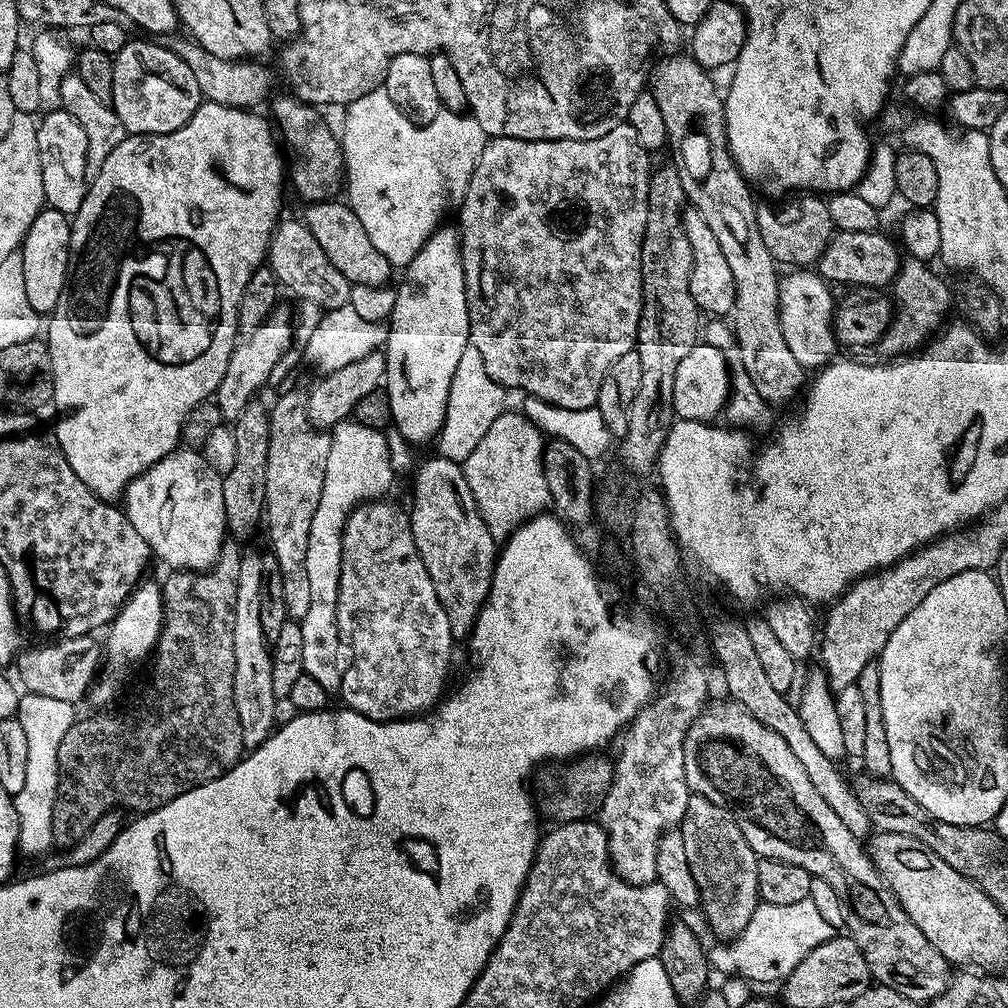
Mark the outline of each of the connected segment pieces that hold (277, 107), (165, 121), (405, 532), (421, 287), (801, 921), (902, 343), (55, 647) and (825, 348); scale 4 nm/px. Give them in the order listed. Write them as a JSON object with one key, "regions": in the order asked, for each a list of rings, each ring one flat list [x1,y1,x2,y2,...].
{"regions":[[[287,95,271,101,273,104,270,116,274,121,275,131,286,149,287,159,290,161,291,187,293,184,297,194,305,196,305,201,308,202,335,200,341,195,346,184,341,137,337,133,335,136,331,126,320,117,321,109,319,107,305,104,295,95]],[[129,39,119,54,112,57,112,65,114,90,111,106,118,114,125,133,137,136,170,134,188,123,188,119,200,109,202,97,194,70,190,70,190,66,186,66,186,62,182,62,182,58,163,43]],[[381,498,366,504,361,504,350,514,342,534,342,570,338,578,338,598,336,599,336,625,340,631,340,639,346,645,346,652,352,655,352,661,347,661,340,678,339,699,347,707,354,709,371,720,402,720,415,718,427,713,441,699,444,684,444,674,448,670,448,663,452,660,452,643,454,637,450,620,446,618,446,610,438,598,438,590,434,590,434,582,430,582,430,574,418,554,418,546,414,546,412,521,409,513,404,512,396,504,387,504,387,499]],[[441,226,414,254,414,258,403,269,404,277,395,285,396,305,388,324,388,375,386,391,390,398,392,424,400,431,404,440,412,444,424,444,435,441,440,435,440,427,446,418,446,406,450,398,450,382,454,378,454,370,458,370,458,361,462,358,462,350,470,347,470,314,466,298,466,282,460,257,460,233,455,227]],[[810,899,790,902,790,906,774,906,760,902,757,903,750,922,746,922,746,930,742,930,740,936,733,936,727,942,716,942,713,948,707,949,708,962,715,971,717,968,728,976,741,976,742,979,753,980,756,984,772,984,775,980,776,983,783,982,792,973,794,966,798,966,798,962,802,962,802,958,806,958,806,954,814,950,814,946,822,946,822,942,826,942,833,935,834,929,830,922,822,918,818,906,814,906]],[[915,258,905,259,901,263,900,273,890,285,895,308,892,324,882,334,878,345,878,351,884,355,881,357,899,358,923,349,928,341,941,331,942,325,949,319,947,318,948,311,951,313,954,308,953,289,950,284,948,288,947,282,938,273,931,272,928,267,925,261]],[[89,633,78,636,70,634,50,646,30,650,26,648,18,652,14,668,18,670,16,676,21,680,19,680,21,687,27,692,61,699,62,702,75,705,81,703,80,700,89,695,96,680,96,673,99,673,102,668,102,644,101,641,99,644,94,637,95,635]],[[788,270,780,276,780,325,786,346,806,370,819,370,831,364,838,352,836,335,832,329,834,303,829,281,816,270]]]}

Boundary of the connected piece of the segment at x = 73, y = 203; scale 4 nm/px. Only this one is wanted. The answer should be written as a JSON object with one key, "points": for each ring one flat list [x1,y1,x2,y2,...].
{"points":[[58,109,45,113,39,119,36,133,38,134,38,154,42,162,42,190,45,205,71,218,82,206,90,183,86,130,71,114,64,109]]}

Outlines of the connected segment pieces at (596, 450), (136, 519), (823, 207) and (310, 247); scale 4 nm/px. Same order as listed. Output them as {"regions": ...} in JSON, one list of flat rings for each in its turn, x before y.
{"regions":[[[525,395,523,399,525,417,511,410,501,412,498,418,494,418,490,430,486,430,482,442,474,446,474,454,470,454,470,458,466,458,462,465,466,482,474,494,474,502,490,534,498,542,507,540,512,531,527,520,549,511,552,499,542,466,546,437,570,442,574,450,593,462,599,461,599,456,614,444,614,438,606,430,606,422,602,422,602,414,595,406,566,410,562,406,539,400,537,396]],[[178,448,160,459,125,488,124,509,134,530,144,538,148,549,175,571,207,571,220,556,227,535,220,475,195,449]],[[792,194,785,204,775,208,772,204,757,203,756,217,758,218,758,234,762,234,762,242,766,242,766,250,775,258,780,266,812,266,822,258,826,246,834,235,830,210,827,199,820,194]],[[284,218,277,223,276,229,272,232,272,240,268,244,266,260,277,281,283,287,285,284,298,299,305,300,306,303,313,304,324,312,338,310,349,304,353,284,344,277,342,270,338,270,338,266,334,266,334,262,330,262,330,258,326,258,322,246,318,246,318,238,310,234,303,219]]]}

